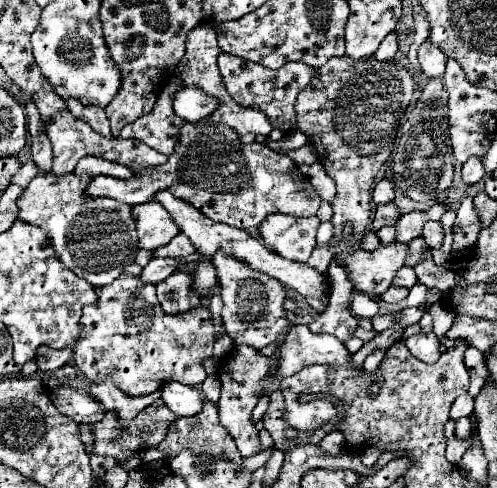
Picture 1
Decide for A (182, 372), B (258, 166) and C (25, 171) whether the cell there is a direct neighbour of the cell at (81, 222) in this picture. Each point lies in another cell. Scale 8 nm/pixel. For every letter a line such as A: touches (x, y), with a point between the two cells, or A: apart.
A: touches (109, 283)
B: touches (104, 196)
C: touches (31, 181)

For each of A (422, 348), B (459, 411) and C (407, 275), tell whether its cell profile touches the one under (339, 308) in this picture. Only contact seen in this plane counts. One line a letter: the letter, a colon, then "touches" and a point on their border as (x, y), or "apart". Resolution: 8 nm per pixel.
A: apart
B: apart
C: apart

